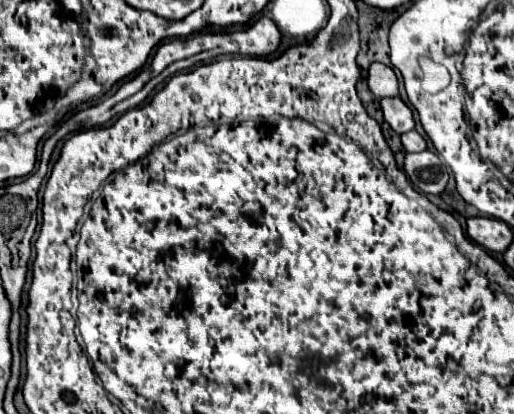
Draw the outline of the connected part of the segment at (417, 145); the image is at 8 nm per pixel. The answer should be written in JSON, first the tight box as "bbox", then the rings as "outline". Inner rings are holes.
{"bbox":[400,131,426,153],"outline":[[[408,131],[408,133],[400,135],[400,137],[402,137],[402,145],[404,145],[404,149],[408,153],[412,153],[412,151],[424,151],[426,149],[426,141],[424,141],[424,137],[418,131]]]}

